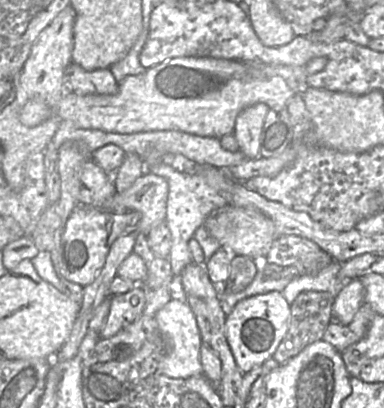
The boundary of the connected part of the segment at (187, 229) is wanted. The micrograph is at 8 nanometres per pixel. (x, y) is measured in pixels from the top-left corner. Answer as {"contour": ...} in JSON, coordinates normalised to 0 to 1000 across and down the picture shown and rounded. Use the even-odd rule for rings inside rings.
{"contour":[[[427,400],[383,409],[380,419],[419,431],[438,446],[432,547],[445,574],[438,637],[453,679],[466,684],[474,662],[503,642],[490,596],[503,583],[505,569],[534,547],[539,532],[557,517],[589,507],[594,493],[555,463],[523,426],[474,424]]]}

